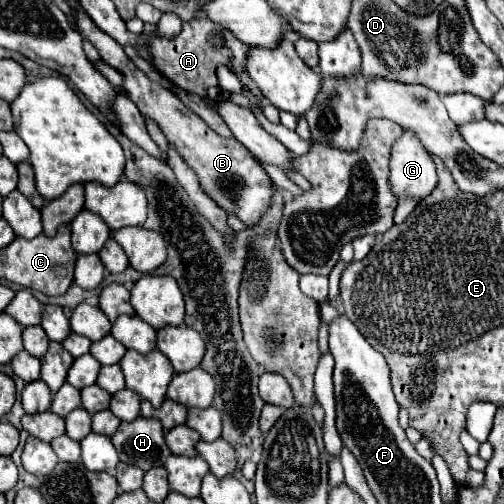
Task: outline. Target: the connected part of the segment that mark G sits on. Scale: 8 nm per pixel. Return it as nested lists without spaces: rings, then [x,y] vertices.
[[[403,130],[391,148],[389,184],[397,198],[415,196],[419,200],[437,186],[433,156],[409,130]]]

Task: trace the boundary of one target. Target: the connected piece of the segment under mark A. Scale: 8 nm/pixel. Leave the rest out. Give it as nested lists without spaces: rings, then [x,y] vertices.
[[[197,16],[189,22],[183,22],[183,30],[175,38],[151,36],[155,30],[157,30],[155,24],[145,24],[141,36],[147,38],[147,48],[149,48],[153,66],[165,78],[169,78],[175,86],[179,86],[185,92],[191,92],[191,94],[197,94],[197,96],[205,98],[209,88],[219,86],[217,66],[225,64],[227,68],[231,68],[239,74],[239,78],[245,82],[245,86],[257,98],[257,106],[263,108],[261,106],[263,96],[257,92],[257,86],[253,84],[253,80],[249,80],[249,74],[245,74],[245,52],[249,50],[249,46],[243,44],[241,40],[237,40],[237,36],[233,36],[233,32],[229,32],[227,28],[221,28],[221,24],[213,24],[207,16]]]

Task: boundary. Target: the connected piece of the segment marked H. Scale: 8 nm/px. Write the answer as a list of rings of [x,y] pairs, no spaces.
[[[139,416],[133,422],[121,422],[111,440],[117,448],[119,460],[137,466],[143,472],[163,466],[171,454],[163,438],[161,422],[153,418]]]

